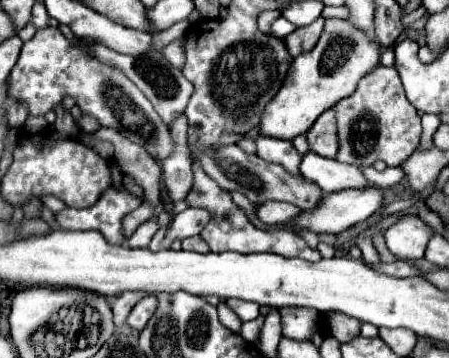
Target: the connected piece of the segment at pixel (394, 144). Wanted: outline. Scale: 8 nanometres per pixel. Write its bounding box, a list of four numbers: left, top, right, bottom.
[335,67,421,167]

